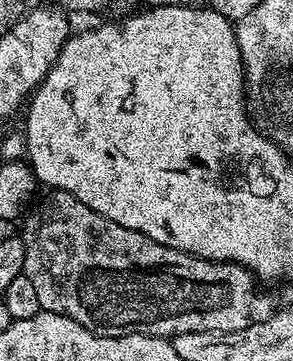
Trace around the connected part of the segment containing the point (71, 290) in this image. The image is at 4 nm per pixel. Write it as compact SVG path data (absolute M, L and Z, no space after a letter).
M64 189L51 190L47 195L22 221L22 275L34 283L43 312L66 315L103 337L141 333L165 339L186 335L186 331L242 331L272 317L271 295L259 293L256 274L235 261L207 261L166 247L130 227L122 227L122 223L114 223L114 219L106 219L106 215L98 215Z

